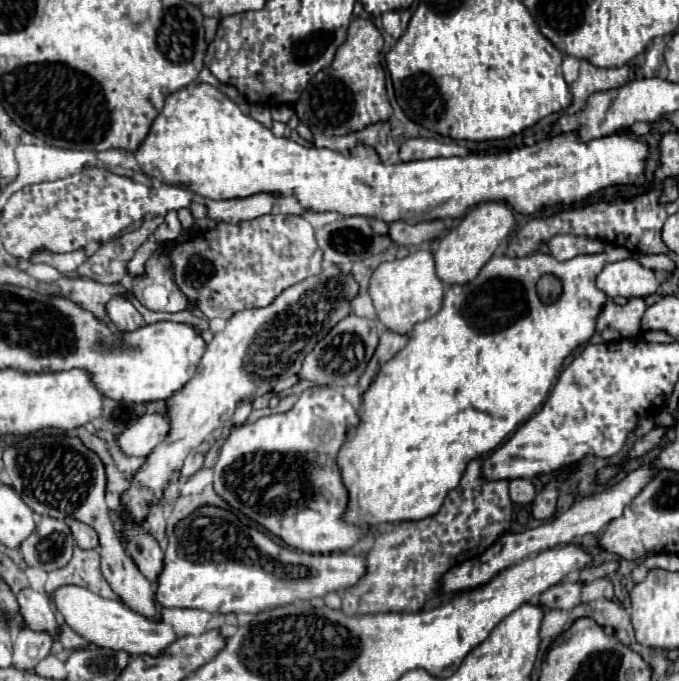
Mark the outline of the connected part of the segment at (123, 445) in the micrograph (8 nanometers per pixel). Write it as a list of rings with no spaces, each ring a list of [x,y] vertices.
[[[143,415],[117,435],[117,445],[127,457],[147,457],[167,435],[169,419],[161,415]]]

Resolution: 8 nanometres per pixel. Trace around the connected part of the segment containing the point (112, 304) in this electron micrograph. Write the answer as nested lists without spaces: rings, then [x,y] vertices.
[[[115,295],[113,299],[109,299],[107,315],[113,321],[115,329],[119,331],[135,331],[143,321],[141,313],[133,307],[133,303],[125,295]]]

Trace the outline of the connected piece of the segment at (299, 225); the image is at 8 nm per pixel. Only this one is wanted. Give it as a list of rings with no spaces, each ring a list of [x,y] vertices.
[[[263,215],[263,217],[257,217],[257,219],[251,219],[251,221],[241,221],[237,225],[229,225],[229,223],[217,223],[217,227],[205,231],[203,235],[187,241],[187,243],[181,243],[177,245],[173,251],[171,251],[171,259],[173,259],[173,267],[175,267],[175,281],[179,285],[179,289],[189,297],[189,301],[205,315],[205,317],[223,317],[223,319],[229,319],[231,315],[239,313],[239,311],[245,311],[245,309],[255,309],[255,307],[267,307],[283,289],[315,275],[315,273],[321,273],[321,261],[323,261],[323,253],[315,241],[315,231],[311,227],[311,223],[307,219],[303,219],[301,215]]]

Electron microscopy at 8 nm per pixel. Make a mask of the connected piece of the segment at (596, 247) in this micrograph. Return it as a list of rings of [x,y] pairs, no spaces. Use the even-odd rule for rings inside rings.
[[[555,235],[547,241],[549,253],[559,259],[571,259],[575,255],[583,255],[583,253],[601,253],[603,251],[603,243],[599,239],[591,239],[591,237],[577,237],[577,235]]]

